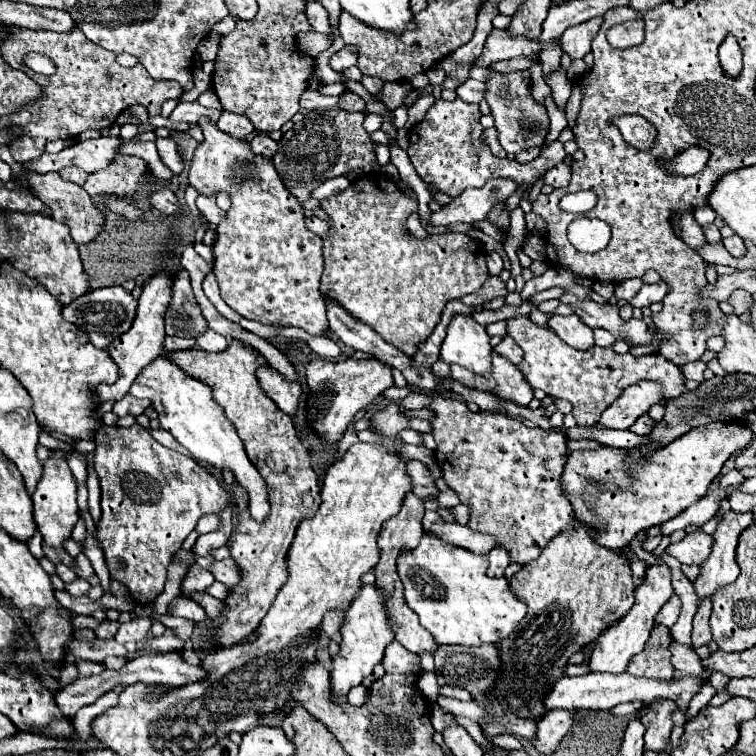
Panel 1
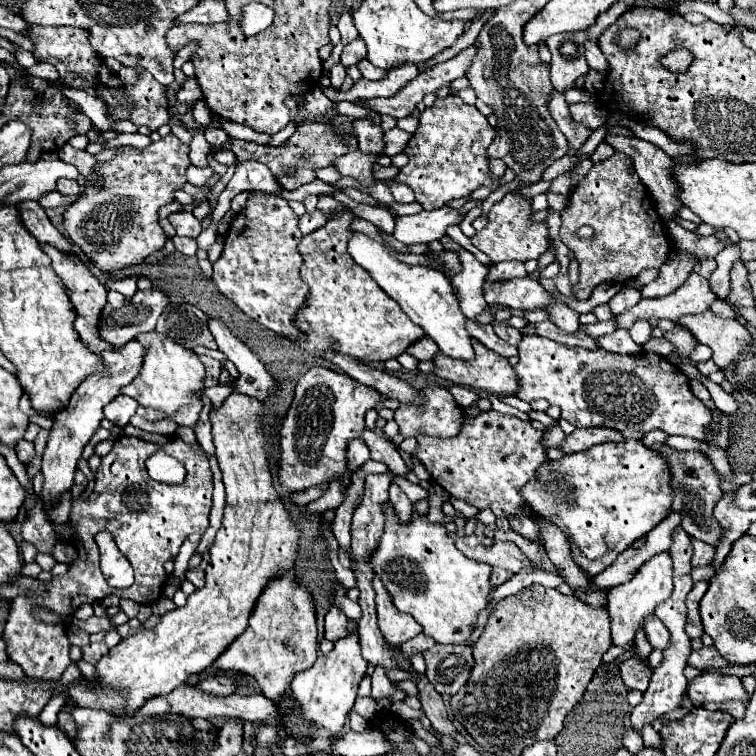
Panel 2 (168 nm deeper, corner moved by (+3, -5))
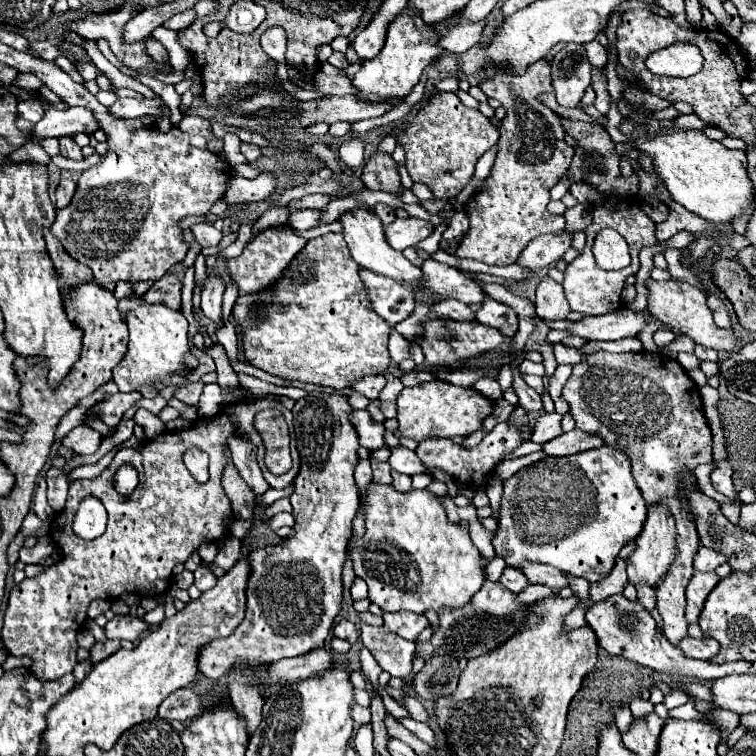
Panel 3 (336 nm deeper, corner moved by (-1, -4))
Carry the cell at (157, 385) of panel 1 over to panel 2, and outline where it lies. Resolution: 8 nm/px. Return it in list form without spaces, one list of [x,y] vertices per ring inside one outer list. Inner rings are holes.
[[[154,330],[144,332],[144,334],[136,336],[136,340],[140,344],[144,344],[144,348],[146,348],[144,362],[142,362],[138,376],[128,386],[124,386],[120,392],[124,396],[134,398],[142,406],[154,406],[154,408],[162,410],[178,426],[194,428],[194,424],[198,422],[198,414],[204,408],[200,394],[194,394],[194,390],[204,388],[202,386],[202,378],[206,372],[204,364],[198,360],[198,356],[192,350],[176,344],[170,336],[164,336],[160,332],[154,332]]]

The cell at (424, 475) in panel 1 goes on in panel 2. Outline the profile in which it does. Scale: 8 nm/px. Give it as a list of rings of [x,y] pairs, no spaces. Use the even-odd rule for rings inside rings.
[[[366,428],[364,434],[362,434],[362,442],[368,446],[370,458],[372,458],[372,460],[378,460],[378,462],[384,462],[394,474],[404,476],[404,474],[410,472],[408,466],[404,464],[404,460],[400,458],[396,446],[390,444],[390,440],[388,440],[386,436],[380,436],[380,434],[376,434],[374,430],[368,430],[368,428]]]

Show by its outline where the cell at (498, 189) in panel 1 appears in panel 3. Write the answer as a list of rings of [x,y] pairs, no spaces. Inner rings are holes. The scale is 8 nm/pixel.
[[[418,217],[396,219],[392,225],[384,227],[386,239],[396,251],[404,251],[406,247],[420,243],[422,239],[432,235],[432,231],[434,231],[434,227],[428,221],[418,219]]]

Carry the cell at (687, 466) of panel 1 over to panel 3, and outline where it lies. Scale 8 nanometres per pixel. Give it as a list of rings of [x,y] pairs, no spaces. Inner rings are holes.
[[[614,445],[582,451],[568,457],[546,457],[524,469],[504,483],[500,527],[494,535],[494,549],[506,559],[508,567],[516,567],[522,559],[552,565],[564,573],[584,577],[590,583],[612,571],[620,549],[636,539],[646,523],[648,507],[630,471],[630,457]]]

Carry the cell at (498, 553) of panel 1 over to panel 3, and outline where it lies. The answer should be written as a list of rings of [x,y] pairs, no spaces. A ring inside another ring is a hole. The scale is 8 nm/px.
[[[506,567],[502,571],[502,575],[500,575],[500,583],[504,587],[508,587],[512,593],[520,593],[528,585],[528,579],[526,579],[524,573],[520,573],[520,571],[512,569],[512,567]]]

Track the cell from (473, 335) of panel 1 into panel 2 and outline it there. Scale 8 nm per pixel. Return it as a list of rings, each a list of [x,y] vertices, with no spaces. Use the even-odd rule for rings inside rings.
[[[362,232],[352,234],[352,238],[348,240],[348,252],[354,258],[354,262],[360,264],[378,282],[378,286],[392,300],[396,300],[400,304],[400,308],[406,312],[406,316],[414,324],[418,324],[424,330],[424,334],[430,336],[446,356],[452,356],[458,360],[474,358],[472,338],[464,326],[466,316],[462,314],[462,310],[458,306],[458,298],[452,290],[452,284],[444,272],[400,262],[380,242],[376,242],[374,238],[370,238],[368,234],[362,234]]]

